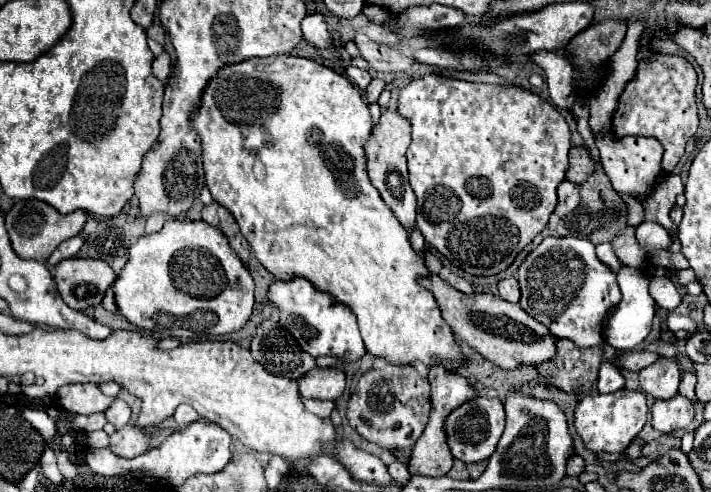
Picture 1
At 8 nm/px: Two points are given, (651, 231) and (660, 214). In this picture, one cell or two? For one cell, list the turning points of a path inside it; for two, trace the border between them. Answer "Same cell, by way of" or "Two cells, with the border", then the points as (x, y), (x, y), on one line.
Two cells, with the border (644, 222), (657, 222), (669, 230), (671, 244), (668, 249)

